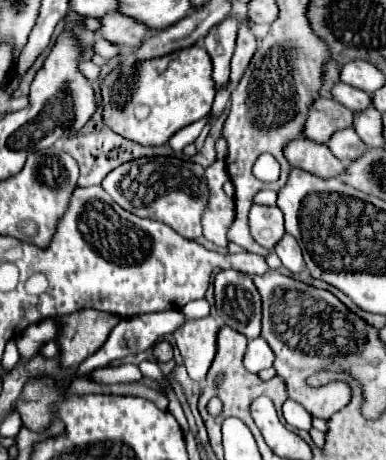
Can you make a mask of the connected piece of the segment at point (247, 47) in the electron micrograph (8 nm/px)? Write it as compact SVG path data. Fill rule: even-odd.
M244 19L240 29L238 29L238 39L236 39L236 51L234 51L234 57L232 57L232 73L230 73L230 79L232 79L232 85L236 87L246 65L250 63L254 51L256 51L256 37L250 33L250 21Z

